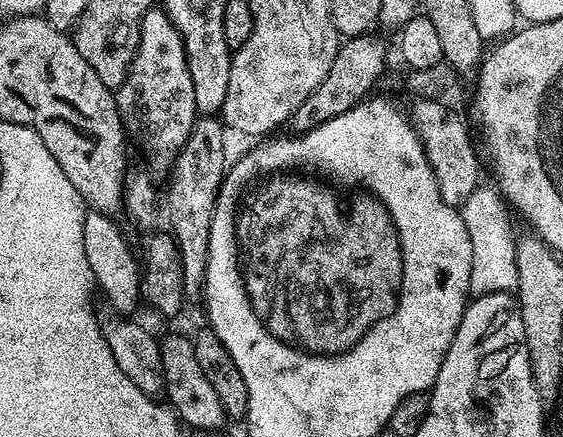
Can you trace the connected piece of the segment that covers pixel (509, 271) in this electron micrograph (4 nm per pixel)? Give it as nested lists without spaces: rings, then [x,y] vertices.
[[[478,185],[471,196],[459,209],[463,224],[467,226],[467,236],[471,236],[471,280],[470,291],[474,295],[491,292],[513,292],[517,288],[517,251],[518,235],[513,234],[513,222],[509,219],[510,207],[504,197],[492,185]]]

